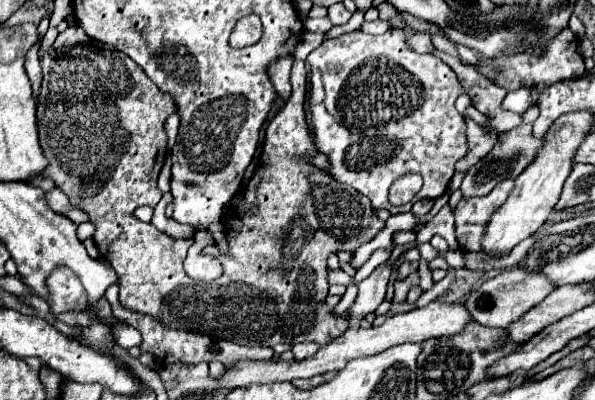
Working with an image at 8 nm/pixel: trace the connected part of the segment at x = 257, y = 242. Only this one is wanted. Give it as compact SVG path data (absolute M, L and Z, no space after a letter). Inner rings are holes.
M90 45L70 47L50 51L40 63L44 79L38 97L36 123L40 147L48 159L42 177L52 179L56 187L68 195L70 205L82 209L90 217L90 223L96 227L92 239L100 255L114 267L120 279L120 305L124 309L152 315L170 329L210 335L248 347L274 347L276 343L294 345L302 341L326 343L350 327L344 317L338 321L338 317L334 317L330 307L324 303L328 295L326 263L328 257L336 255L340 249L354 253L362 243L374 239L374 235L382 231L384 221L376 217L370 199L354 191L354 187L346 187L346 183L330 179L330 175L316 165L310 165L308 159L314 157L316 151L304 113L308 77L304 61L294 61L292 65L290 97L270 121L260 165L242 193L246 203L258 203L258 213L246 215L242 207L228 211L226 225L230 227L230 233L226 237L230 243L230 257L222 255L218 247L208 247L208 253L218 257L224 267L224 273L210 283L194 281L184 273L182 263L194 239L172 239L162 235L152 223L142 223L134 217L136 207L156 207L162 199L162 193L156 187L156 179L166 157L166 133L162 125L166 117L176 111L174 99L164 91L158 91L142 67L138 67L132 59L126 59L122 51L94 49Z

